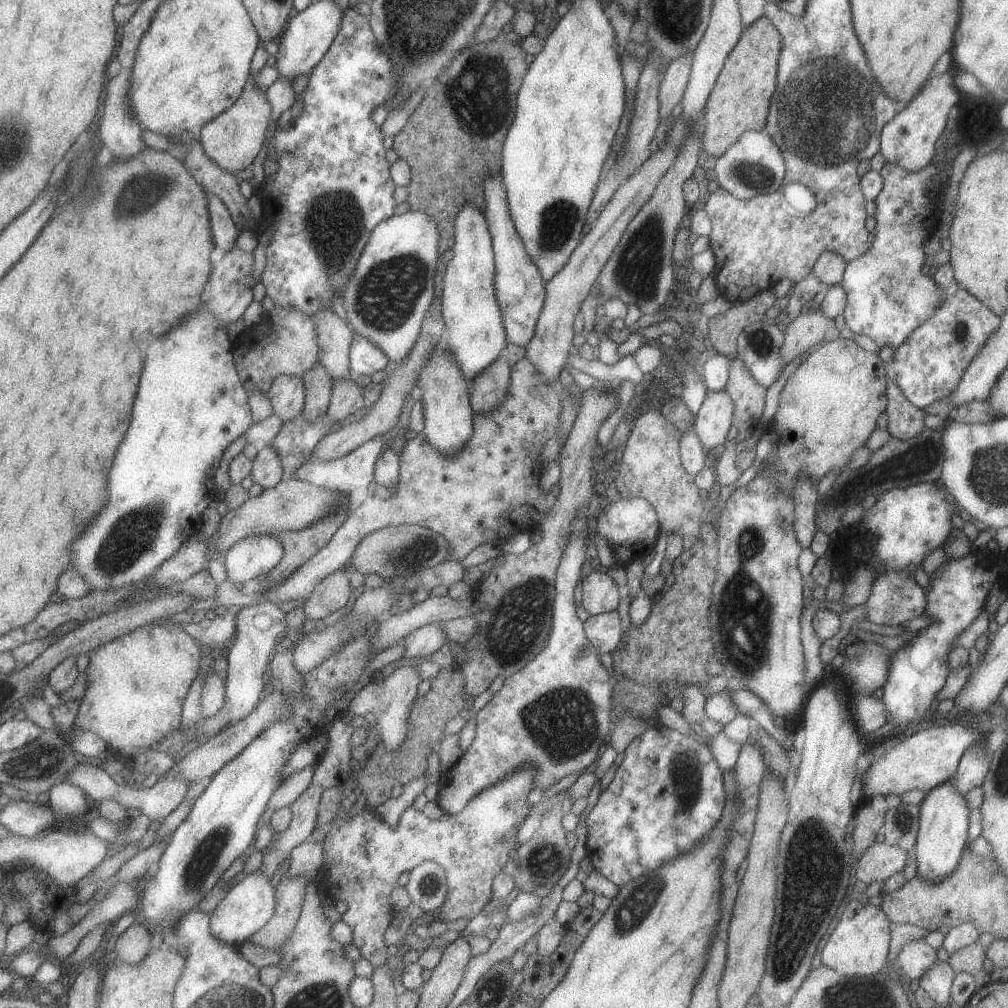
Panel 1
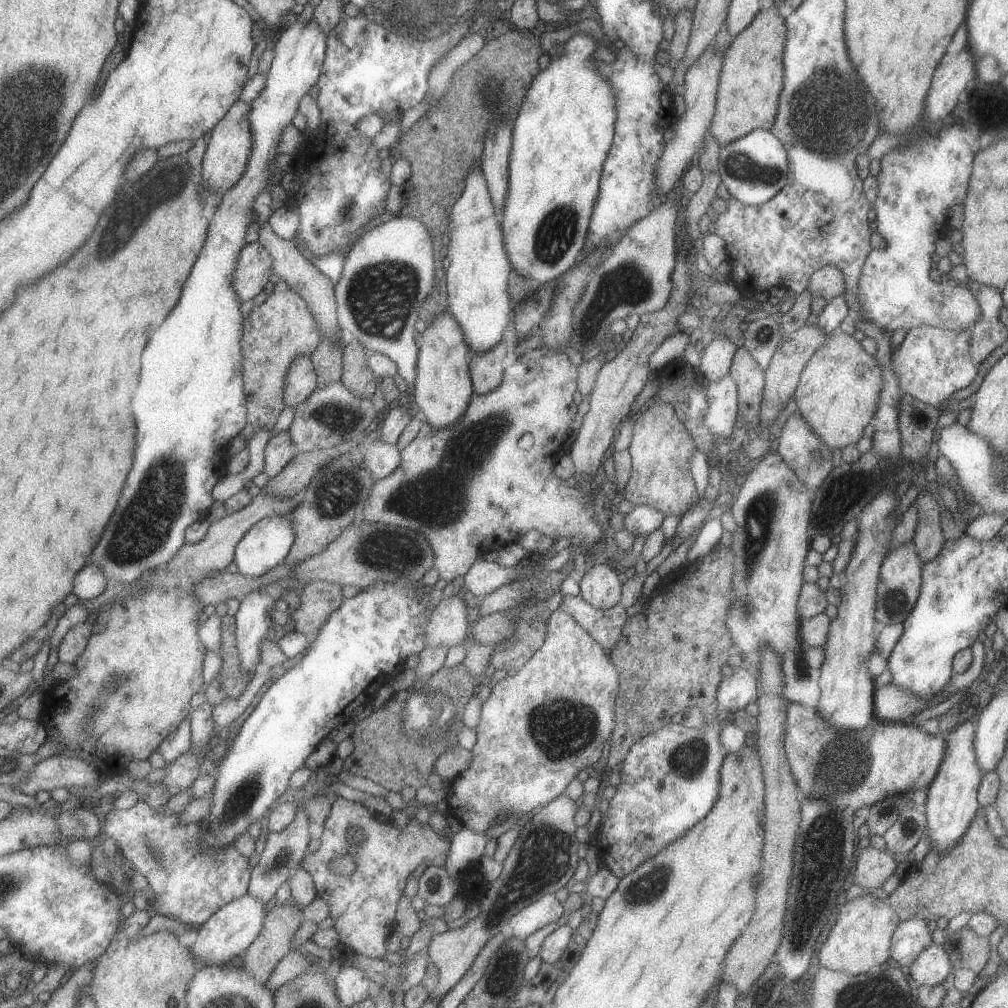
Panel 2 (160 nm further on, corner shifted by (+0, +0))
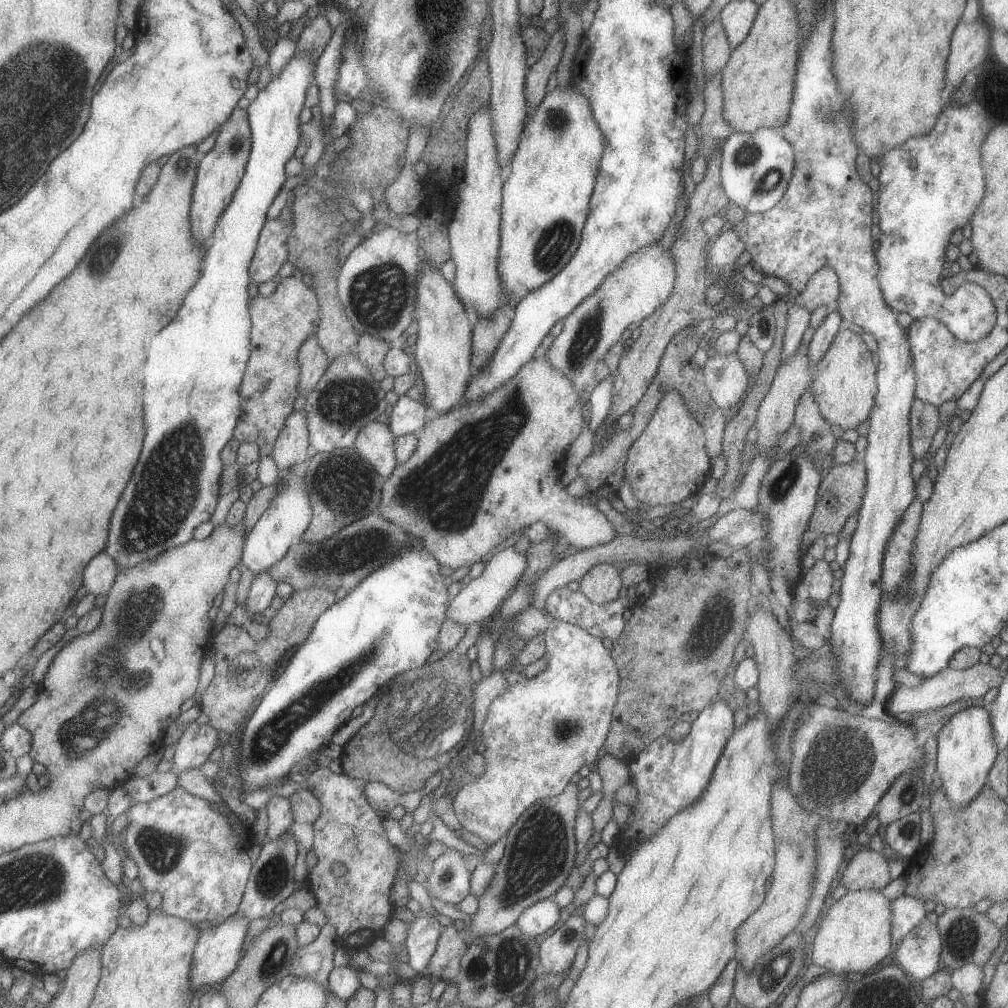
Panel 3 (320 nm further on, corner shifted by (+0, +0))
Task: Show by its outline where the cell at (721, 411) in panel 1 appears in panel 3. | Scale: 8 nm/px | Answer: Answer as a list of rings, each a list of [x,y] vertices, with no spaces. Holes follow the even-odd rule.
[[[737,351],[728,354],[710,353],[703,371],[711,397],[722,410],[740,404],[752,382]]]

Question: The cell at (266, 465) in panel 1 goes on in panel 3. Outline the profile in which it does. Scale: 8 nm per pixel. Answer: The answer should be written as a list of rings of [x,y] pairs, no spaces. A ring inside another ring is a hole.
[[[304,408],[291,416],[272,455],[276,457],[278,464],[286,473],[296,464],[310,461],[308,452],[312,448],[309,412]]]

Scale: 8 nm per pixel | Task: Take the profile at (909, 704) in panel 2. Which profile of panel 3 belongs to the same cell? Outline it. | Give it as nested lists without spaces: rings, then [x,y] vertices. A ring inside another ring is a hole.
[[[976,663],[970,668],[960,670],[953,669],[948,666],[944,670],[937,672],[933,677],[923,680],[923,683],[916,688],[908,688],[904,685],[897,685],[895,693],[885,704],[885,709],[893,716],[897,716],[900,712],[910,712],[914,715],[924,714],[930,719],[937,714],[942,707],[952,704],[957,700],[979,700],[984,697],[988,690],[999,688],[1006,674],[1006,668],[1002,666],[994,667],[989,663]]]

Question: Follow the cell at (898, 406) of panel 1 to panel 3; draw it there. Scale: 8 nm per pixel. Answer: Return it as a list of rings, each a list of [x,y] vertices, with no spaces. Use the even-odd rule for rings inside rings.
[[[914,399],[911,406],[911,451],[916,455],[916,460],[925,460],[926,454],[930,451],[934,435],[941,427],[938,407],[930,403],[922,402],[920,399]]]

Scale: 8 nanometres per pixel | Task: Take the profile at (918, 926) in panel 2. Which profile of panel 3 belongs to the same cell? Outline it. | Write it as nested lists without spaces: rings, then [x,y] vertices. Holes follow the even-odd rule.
[[[903,893],[891,900],[891,923],[894,945],[899,945],[907,934],[926,918],[924,901]]]

